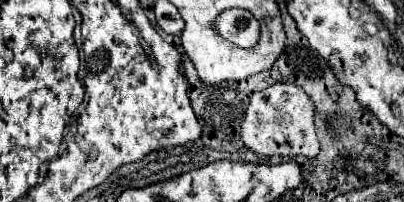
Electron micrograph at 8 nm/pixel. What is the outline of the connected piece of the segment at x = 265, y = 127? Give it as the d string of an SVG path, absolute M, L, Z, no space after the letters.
M275 83L259 95L251 97L241 127L241 139L251 151L263 157L315 157L319 153L319 139L315 133L315 103L299 85Z

